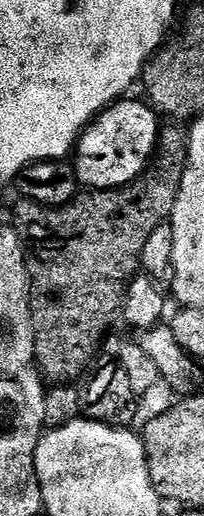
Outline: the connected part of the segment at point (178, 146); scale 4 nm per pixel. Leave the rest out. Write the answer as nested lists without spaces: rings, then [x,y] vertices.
[[[172,127],[176,128],[161,129],[152,167],[131,184],[102,191],[83,191],[71,204],[65,204],[62,208],[49,208],[25,198],[17,201],[16,227],[26,241],[32,281],[30,309],[34,323],[36,358],[43,377],[51,385],[69,385],[77,381],[77,376],[89,366],[102,339],[109,334],[114,319],[119,319],[122,305],[126,303],[126,287],[143,267],[142,255],[149,235],[170,219],[176,194],[180,190],[180,178],[186,169],[188,143],[187,133],[178,129],[181,127]]]

